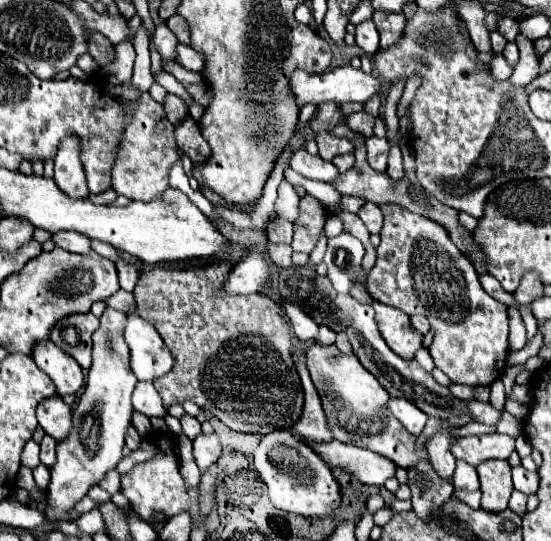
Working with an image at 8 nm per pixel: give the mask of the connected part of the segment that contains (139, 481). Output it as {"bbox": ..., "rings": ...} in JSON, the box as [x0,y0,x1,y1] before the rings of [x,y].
{"bbox":[122,435,202,523],"rings":[[[162,435],[158,441],[158,455],[146,463],[138,463],[134,465],[122,479],[122,493],[128,497],[132,509],[144,519],[144,521],[150,521],[150,517],[154,513],[162,513],[164,519],[170,519],[174,517],[176,513],[180,511],[188,511],[192,515],[192,521],[198,523],[202,519],[200,511],[198,511],[198,489],[194,491],[186,491],[184,489],[184,481],[182,481],[182,475],[180,475],[180,469],[178,469],[178,457],[176,453],[172,451],[174,449],[174,443],[168,435]]]}

